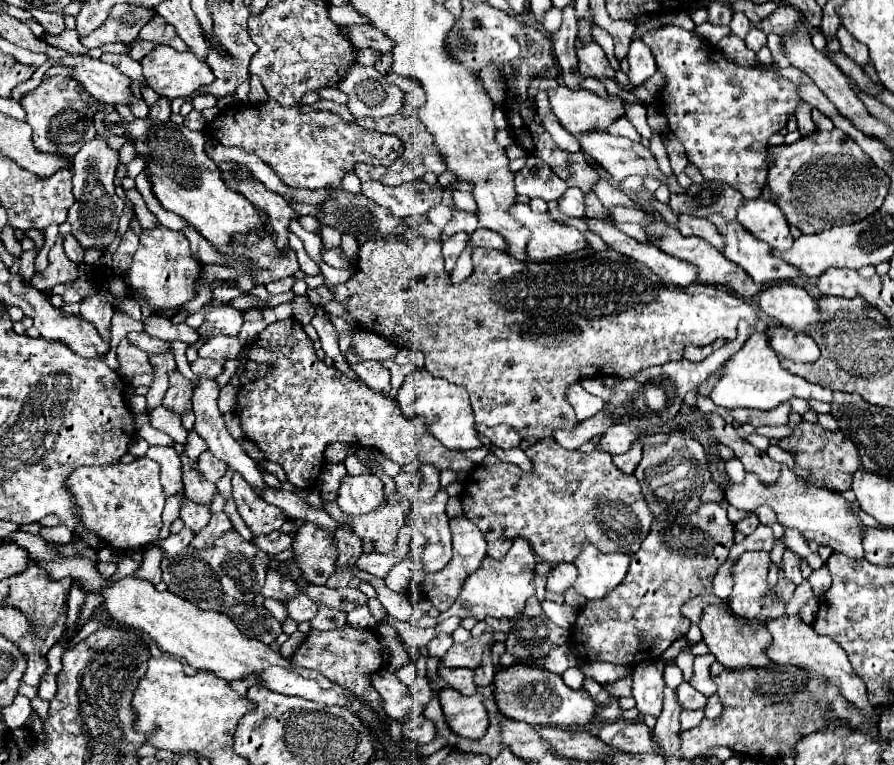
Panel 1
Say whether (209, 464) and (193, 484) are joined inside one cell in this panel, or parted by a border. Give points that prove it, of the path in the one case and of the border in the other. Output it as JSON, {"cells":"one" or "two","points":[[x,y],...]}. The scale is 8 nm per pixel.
{"cells":"two","points":[[208,450],[200,454],[199,469],[202,473],[202,476],[206,480],[215,483]]}

